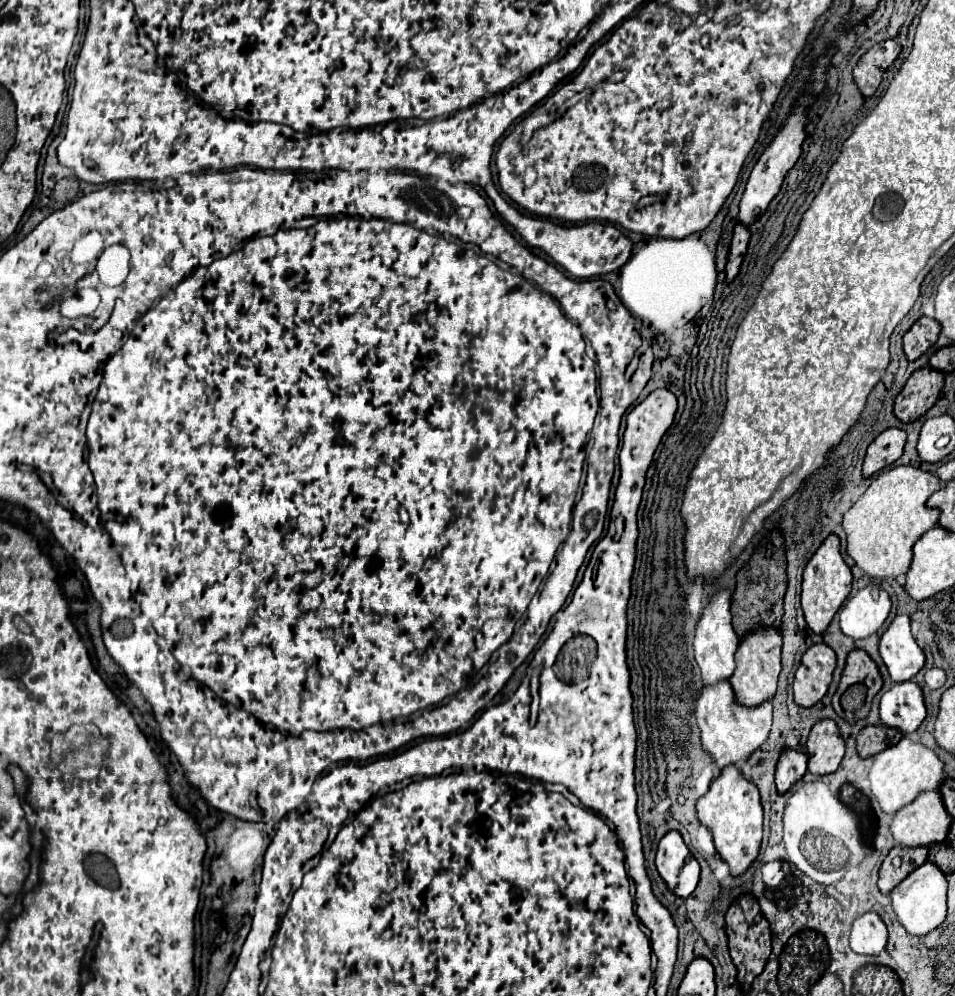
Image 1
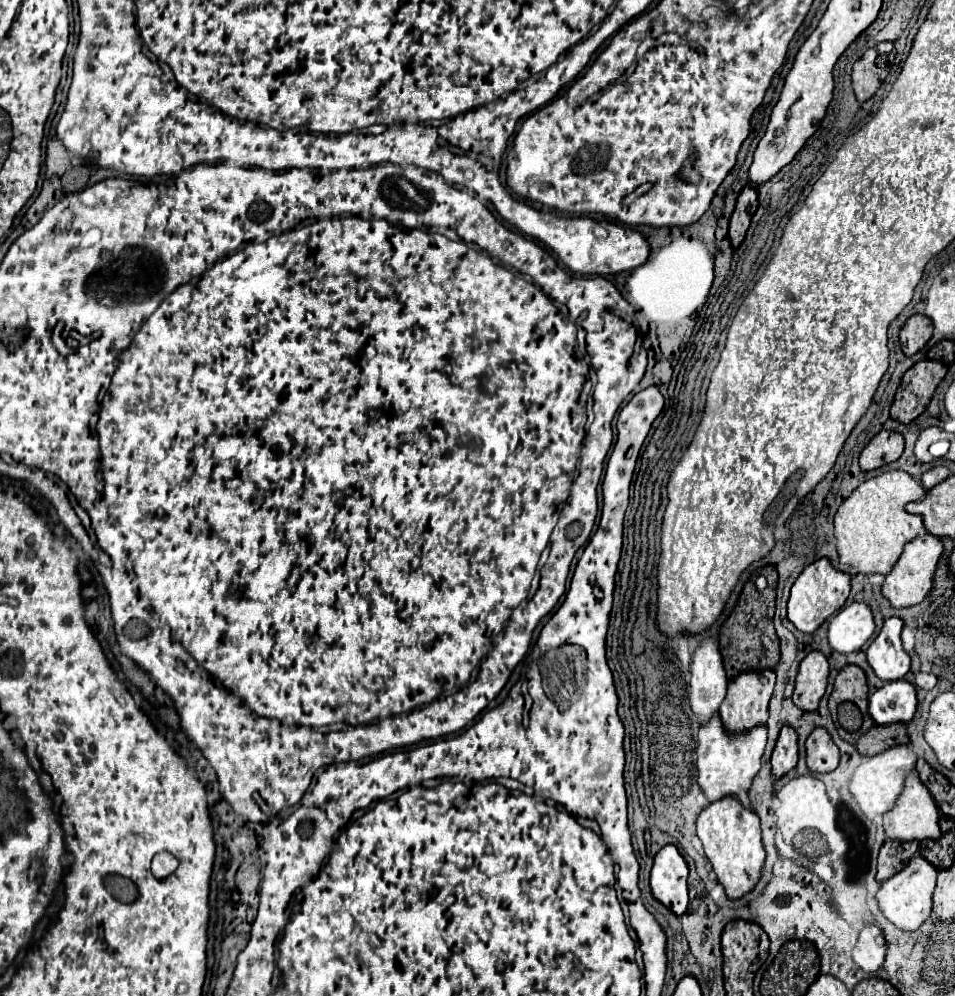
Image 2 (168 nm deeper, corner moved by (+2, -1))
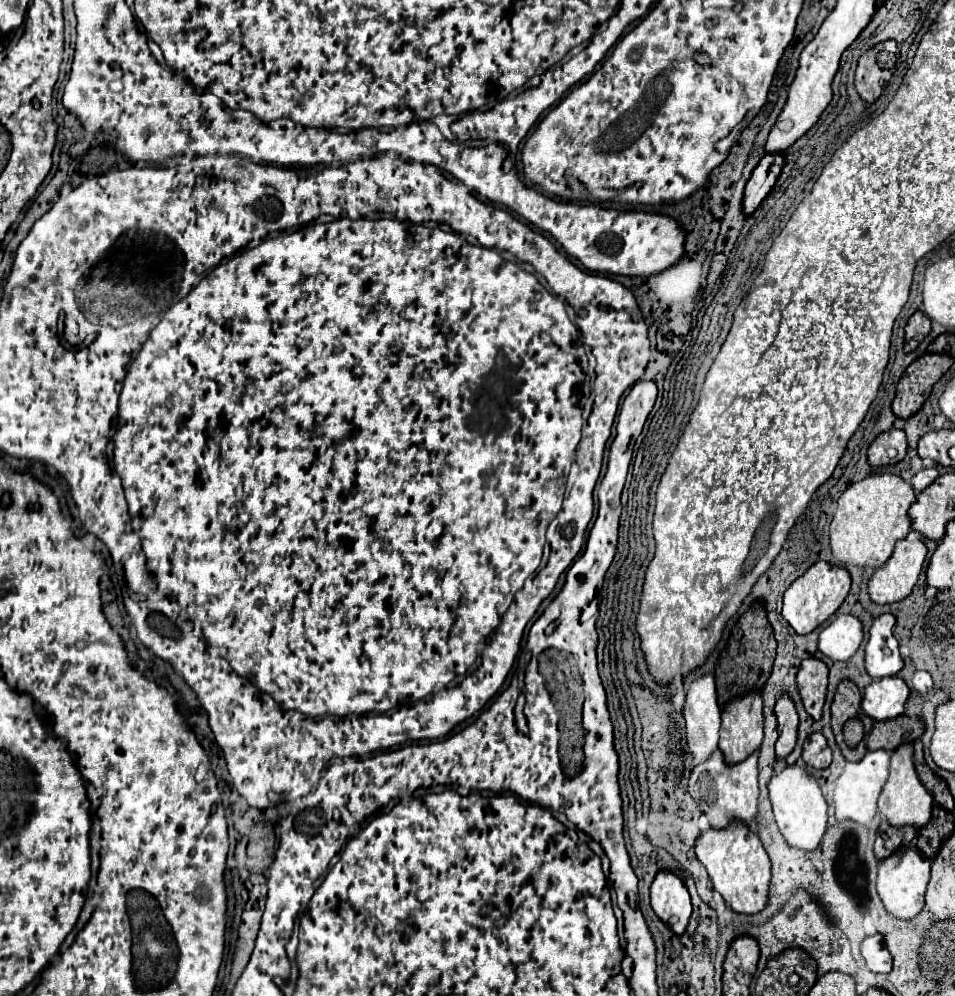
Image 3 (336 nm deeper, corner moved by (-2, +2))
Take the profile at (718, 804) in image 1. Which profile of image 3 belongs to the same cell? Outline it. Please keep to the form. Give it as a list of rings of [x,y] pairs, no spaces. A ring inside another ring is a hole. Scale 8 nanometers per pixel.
[[[730,823],[726,829],[710,829],[696,841],[696,857],[706,867],[714,889],[724,897],[726,905],[744,915],[760,913],[768,903],[770,859],[754,831],[744,823]]]

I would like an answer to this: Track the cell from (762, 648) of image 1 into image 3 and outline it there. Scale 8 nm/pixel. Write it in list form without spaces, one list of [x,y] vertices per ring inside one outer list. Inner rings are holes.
[[[750,693],[734,699],[722,711],[720,751],[724,761],[736,765],[750,757],[762,743],[762,695]]]

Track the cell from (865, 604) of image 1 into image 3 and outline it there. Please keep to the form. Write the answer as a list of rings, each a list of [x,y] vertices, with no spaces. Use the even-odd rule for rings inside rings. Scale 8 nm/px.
[[[838,615],[818,637],[818,649],[832,661],[848,661],[862,643],[862,623],[852,615]]]

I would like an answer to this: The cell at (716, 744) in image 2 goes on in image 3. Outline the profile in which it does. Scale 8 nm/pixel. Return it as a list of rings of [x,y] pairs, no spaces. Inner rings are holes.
[[[716,751],[706,763],[698,765],[690,773],[688,781],[688,793],[698,803],[698,809],[710,819],[710,827],[724,829],[732,821],[750,823],[756,819],[758,811],[758,753],[750,755],[746,761],[738,765],[726,765],[722,759],[722,753]]]

